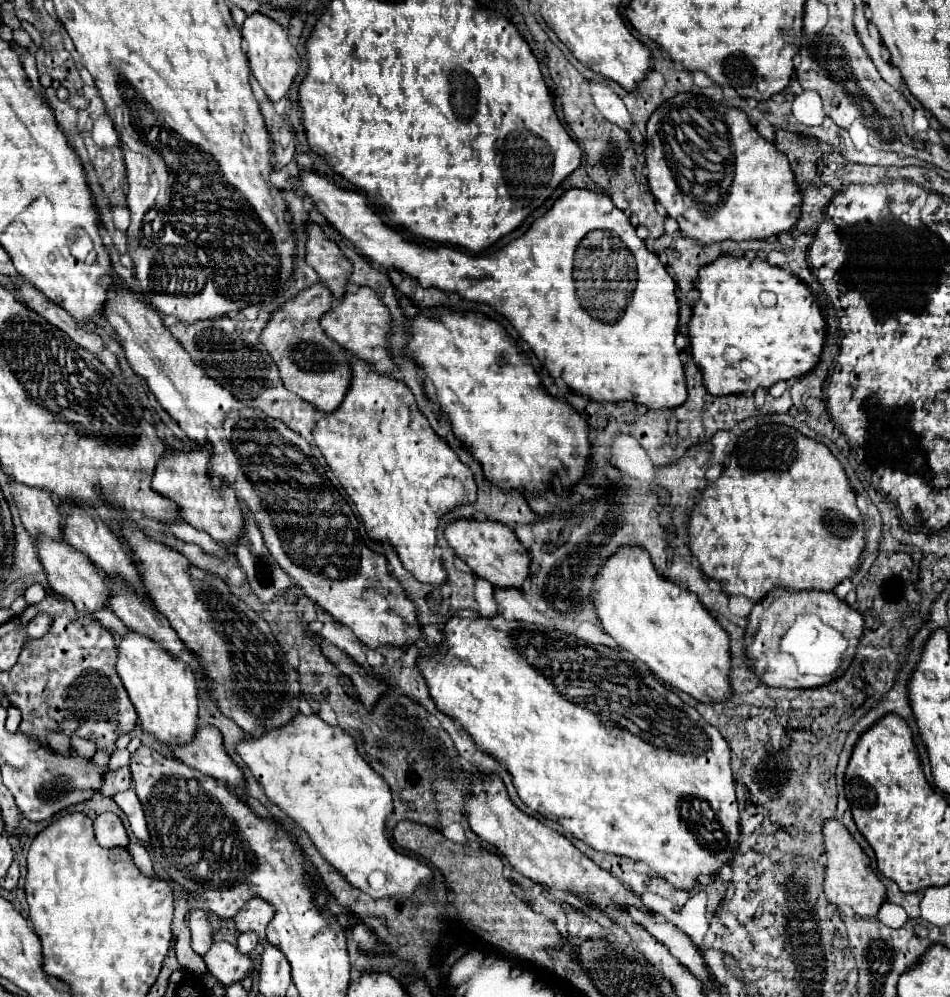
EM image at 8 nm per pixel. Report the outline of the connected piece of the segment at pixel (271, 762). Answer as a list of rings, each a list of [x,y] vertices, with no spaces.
[[[297,715],[293,723],[267,731],[259,739],[247,739],[237,745],[237,753],[247,763],[255,779],[263,785],[265,795],[275,803],[301,831],[305,831],[317,851],[325,857],[335,871],[339,871],[353,887],[363,893],[381,897],[405,897],[413,899],[419,887],[433,883],[433,871],[411,857],[397,853],[385,833],[387,819],[393,815],[391,789],[379,773],[357,753],[355,741],[343,733],[339,727],[331,727],[317,715]]]

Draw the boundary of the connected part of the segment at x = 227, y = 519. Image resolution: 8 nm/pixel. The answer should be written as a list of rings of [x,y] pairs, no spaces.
[[[201,447],[199,451],[191,451],[191,453],[179,453],[177,457],[165,455],[157,463],[151,487],[153,487],[153,491],[157,491],[163,497],[169,497],[177,503],[183,521],[187,521],[195,529],[209,533],[217,543],[235,547],[239,543],[239,539],[245,535],[243,511],[239,507],[239,501],[237,501],[233,489],[223,487],[217,491],[211,487],[209,469],[207,469],[210,458],[209,447]]]

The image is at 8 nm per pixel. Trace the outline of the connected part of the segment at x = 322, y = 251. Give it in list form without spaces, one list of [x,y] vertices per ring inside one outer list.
[[[305,223],[307,231],[307,251],[305,251],[305,263],[311,265],[317,275],[327,281],[327,287],[331,290],[335,299],[341,300],[346,293],[346,281],[349,277],[349,261],[339,251],[339,247],[325,237],[321,227],[317,223]]]

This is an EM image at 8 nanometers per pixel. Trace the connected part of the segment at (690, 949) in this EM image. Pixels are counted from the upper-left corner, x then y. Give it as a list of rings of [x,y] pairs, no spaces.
[[[629,909],[629,913],[633,915],[633,921],[637,921],[639,925],[645,925],[645,929],[659,941],[663,943],[671,955],[681,961],[697,979],[707,981],[709,979],[709,971],[705,967],[705,959],[701,949],[689,939],[689,935],[685,935],[677,925],[673,925],[671,921],[667,921],[663,915],[653,913],[647,915],[639,909]]]

